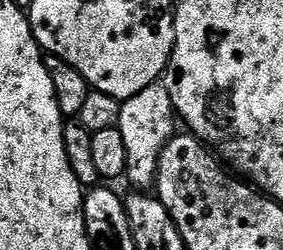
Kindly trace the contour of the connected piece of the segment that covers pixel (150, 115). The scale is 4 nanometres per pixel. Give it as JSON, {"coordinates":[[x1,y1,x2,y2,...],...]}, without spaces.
{"coordinates":[[156,84,154,86,150,86,149,88,145,88,145,92,137,92,137,96,133,96,129,101,122,103,119,108,119,124,117,129,121,132,121,140,125,140,125,160,127,161,127,173,125,175,126,181,131,181,136,191,139,192,147,192,154,187,155,177,159,175,159,157,161,156,161,152,165,147,167,147,168,142,171,141,172,138,176,137,177,130,175,130,175,122,177,126,177,115,175,113,175,109,173,109,173,100,169,96,169,92,167,91,167,87,162,84]]}

